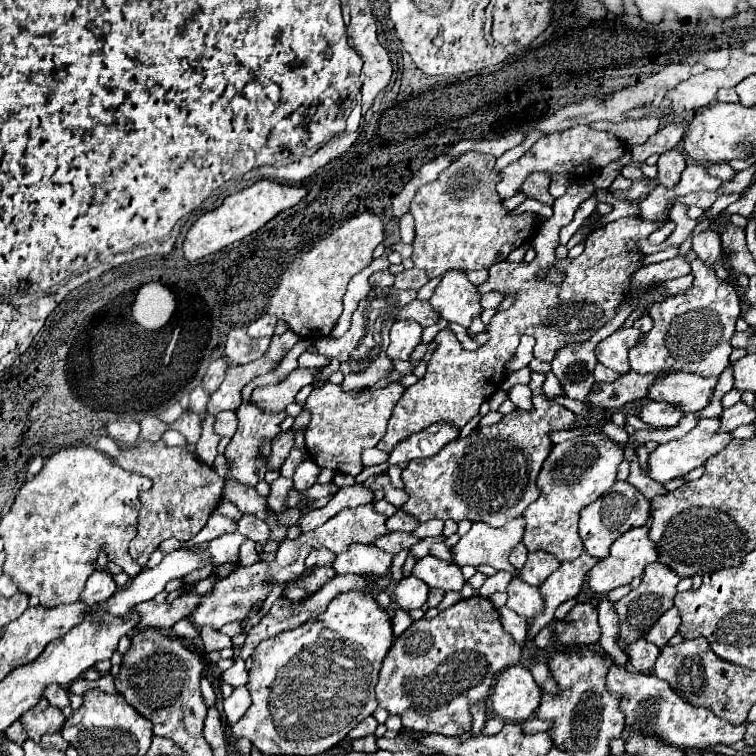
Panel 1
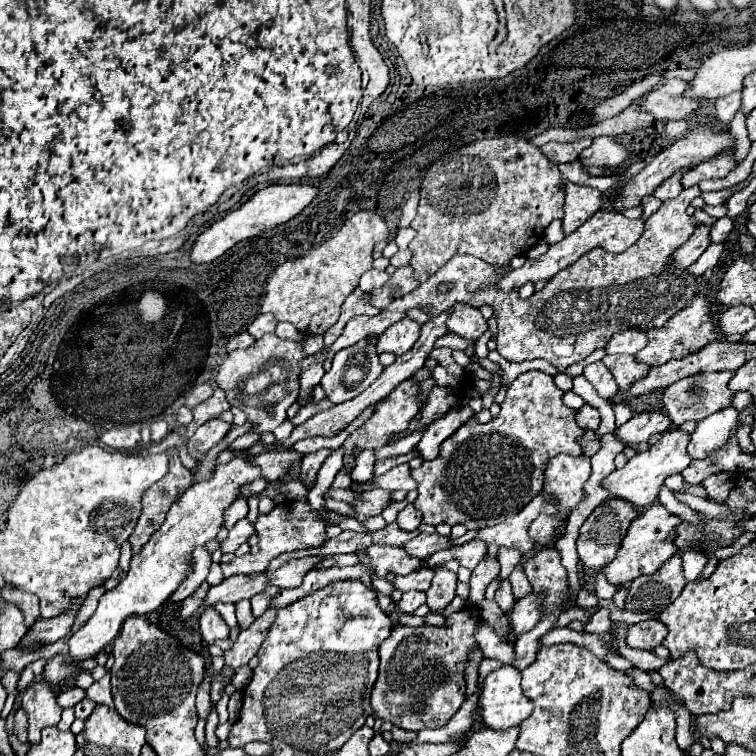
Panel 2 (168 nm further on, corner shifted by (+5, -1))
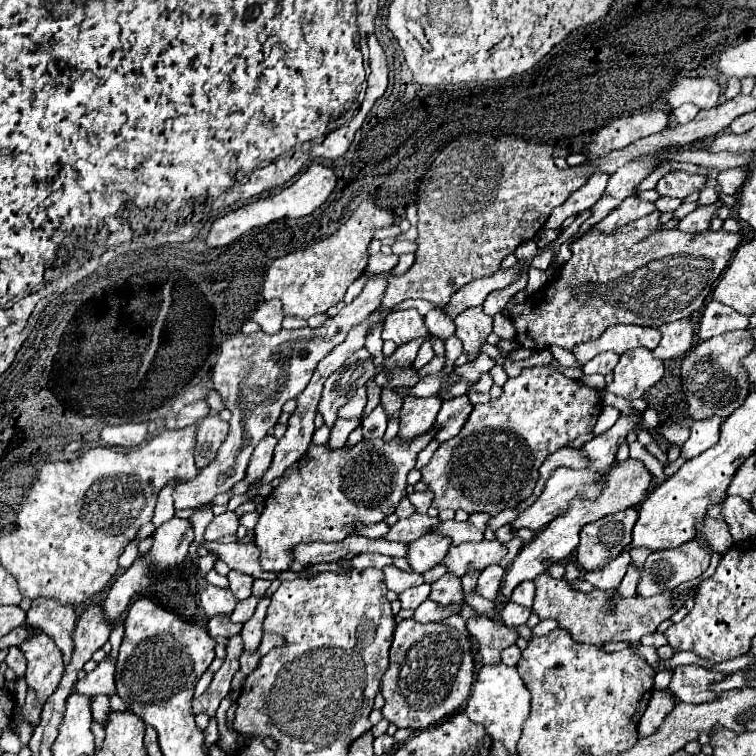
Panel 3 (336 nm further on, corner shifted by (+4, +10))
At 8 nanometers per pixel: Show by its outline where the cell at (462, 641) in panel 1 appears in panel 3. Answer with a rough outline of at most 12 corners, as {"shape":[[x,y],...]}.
{"shape":[[443,623],[397,625],[383,717],[425,729],[469,697],[475,659]]}

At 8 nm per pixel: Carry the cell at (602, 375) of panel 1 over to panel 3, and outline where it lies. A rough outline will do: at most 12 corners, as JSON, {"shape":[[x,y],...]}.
{"shape":[[601,353],[583,365],[583,373],[607,375],[619,357]]}

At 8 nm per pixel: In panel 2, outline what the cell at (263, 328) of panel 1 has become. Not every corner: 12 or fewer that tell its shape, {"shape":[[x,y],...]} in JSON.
{"shape":[[260,314],[246,326],[248,334],[262,338],[274,332],[278,320],[272,314]]}

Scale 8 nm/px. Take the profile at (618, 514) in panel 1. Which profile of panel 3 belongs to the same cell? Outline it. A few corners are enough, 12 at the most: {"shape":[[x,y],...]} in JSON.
{"shape":[[637,509],[589,523],[577,563],[597,571],[631,541]]}

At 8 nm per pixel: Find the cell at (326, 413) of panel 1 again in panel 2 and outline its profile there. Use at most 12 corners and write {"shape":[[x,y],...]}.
{"shape":[[404,380],[344,440],[344,468],[356,450],[384,446],[416,414],[418,384]]}

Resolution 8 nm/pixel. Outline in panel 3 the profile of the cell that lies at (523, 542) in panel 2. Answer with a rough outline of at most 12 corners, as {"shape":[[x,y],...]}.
{"shape":[[559,467],[511,525],[541,531],[575,497],[597,499],[605,473]]}

